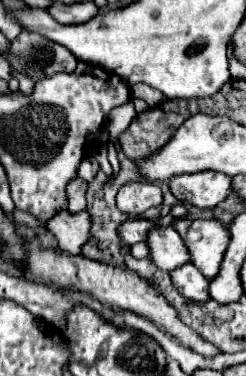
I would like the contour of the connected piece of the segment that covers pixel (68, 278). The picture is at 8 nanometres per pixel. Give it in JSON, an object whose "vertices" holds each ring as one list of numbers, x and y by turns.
{"vertices":[[34,248,34,250,30,250,26,260,22,262,20,270,28,272,34,278,44,278,46,282,52,282,58,286,72,286,82,292,88,292,112,308,128,310,138,316,144,316,154,326,162,328,172,338,176,338,182,346,190,348,196,354,202,354,204,358,212,358,212,356,220,354,220,348,200,340,200,336,196,336,196,332,192,332,190,328,186,328,186,324,182,324,182,320,178,320,176,308,172,308,172,304,162,296,162,292,156,288,156,284,152,284,148,280,140,280,138,272,134,272,134,270,108,266,104,262,98,262,98,260,92,260,86,256,72,256,60,248]]}

